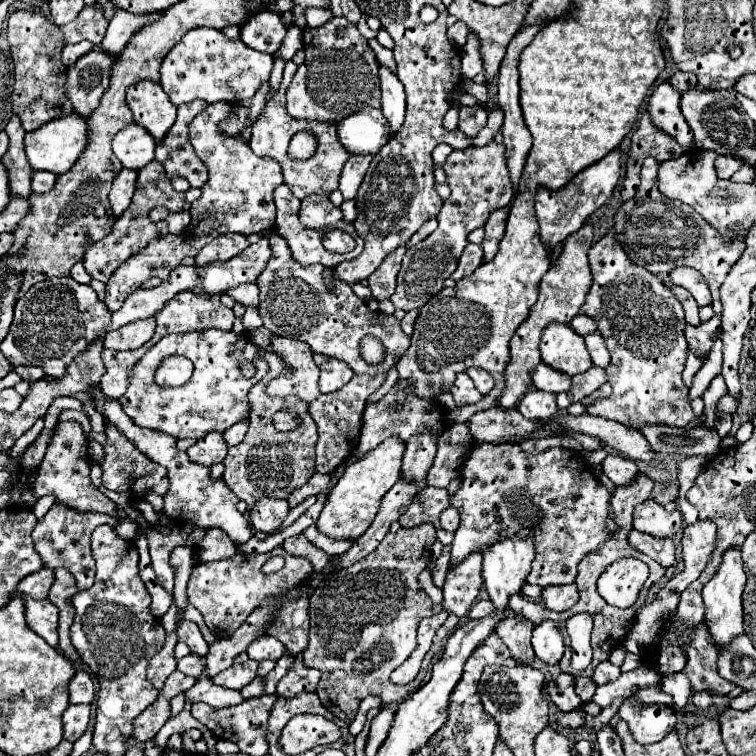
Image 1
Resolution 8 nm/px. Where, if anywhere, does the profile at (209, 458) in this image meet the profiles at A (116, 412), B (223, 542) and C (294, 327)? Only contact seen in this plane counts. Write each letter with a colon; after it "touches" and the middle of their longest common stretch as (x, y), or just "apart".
A: touches (196, 462)
B: apart
C: apart

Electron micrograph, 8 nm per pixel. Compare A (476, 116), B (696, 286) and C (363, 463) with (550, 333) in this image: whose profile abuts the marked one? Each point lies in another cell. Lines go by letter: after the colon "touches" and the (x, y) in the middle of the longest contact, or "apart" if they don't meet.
A: apart
B: apart
C: apart

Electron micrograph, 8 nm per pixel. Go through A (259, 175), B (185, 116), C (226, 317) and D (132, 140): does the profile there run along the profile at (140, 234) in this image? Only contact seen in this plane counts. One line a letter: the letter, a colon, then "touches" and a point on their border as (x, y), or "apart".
A: touches (134, 254)
B: touches (162, 170)
C: apart
D: touches (144, 164)

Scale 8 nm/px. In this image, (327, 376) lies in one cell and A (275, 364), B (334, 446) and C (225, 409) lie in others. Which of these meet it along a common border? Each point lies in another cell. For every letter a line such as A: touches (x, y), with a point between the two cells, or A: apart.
A: apart
B: touches (340, 388)
C: apart

